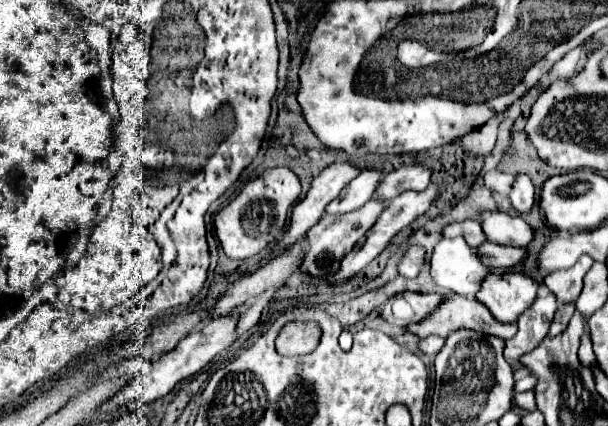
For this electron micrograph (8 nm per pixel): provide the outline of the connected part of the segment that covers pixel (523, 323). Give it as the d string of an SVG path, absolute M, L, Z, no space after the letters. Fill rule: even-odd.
M552 293L536 297L534 305L518 319L518 333L506 341L504 357L508 361L518 361L524 353L536 349L536 345L540 345L540 341L548 335L556 309L558 301Z

